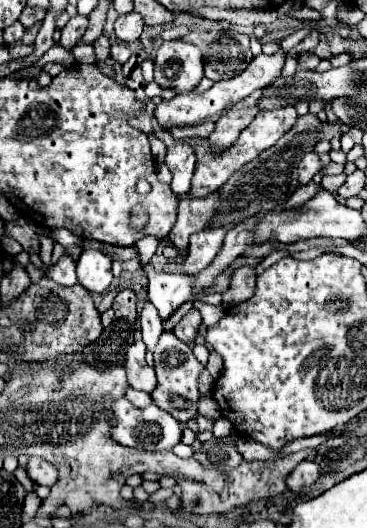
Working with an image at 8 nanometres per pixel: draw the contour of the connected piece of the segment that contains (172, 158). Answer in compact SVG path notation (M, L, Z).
M161 127L155 133L167 145L165 163L173 173L171 191L175 195L185 195L191 189L191 177L195 171L195 149L189 143L183 143L183 139L175 139L169 131L161 131Z

